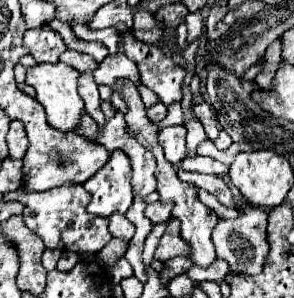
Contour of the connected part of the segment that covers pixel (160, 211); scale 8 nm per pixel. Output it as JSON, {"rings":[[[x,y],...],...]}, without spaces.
{"rings":[[[155,202],[155,204],[149,204],[147,210],[145,210],[145,216],[155,224],[155,222],[163,222],[171,216],[171,204],[167,202]]]}

